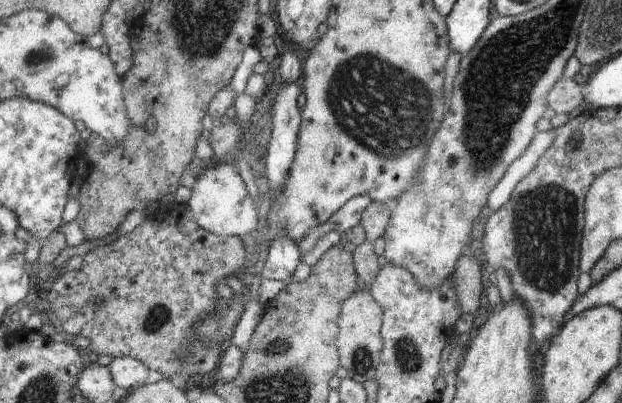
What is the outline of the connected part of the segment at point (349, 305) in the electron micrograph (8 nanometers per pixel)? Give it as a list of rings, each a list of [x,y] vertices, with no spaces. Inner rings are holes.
[[[363,286],[342,302],[341,314],[338,320],[337,348],[341,366],[347,369],[347,376],[354,379],[356,383],[364,383],[364,381],[375,379],[383,348],[382,322],[383,309],[372,297],[367,287]]]

